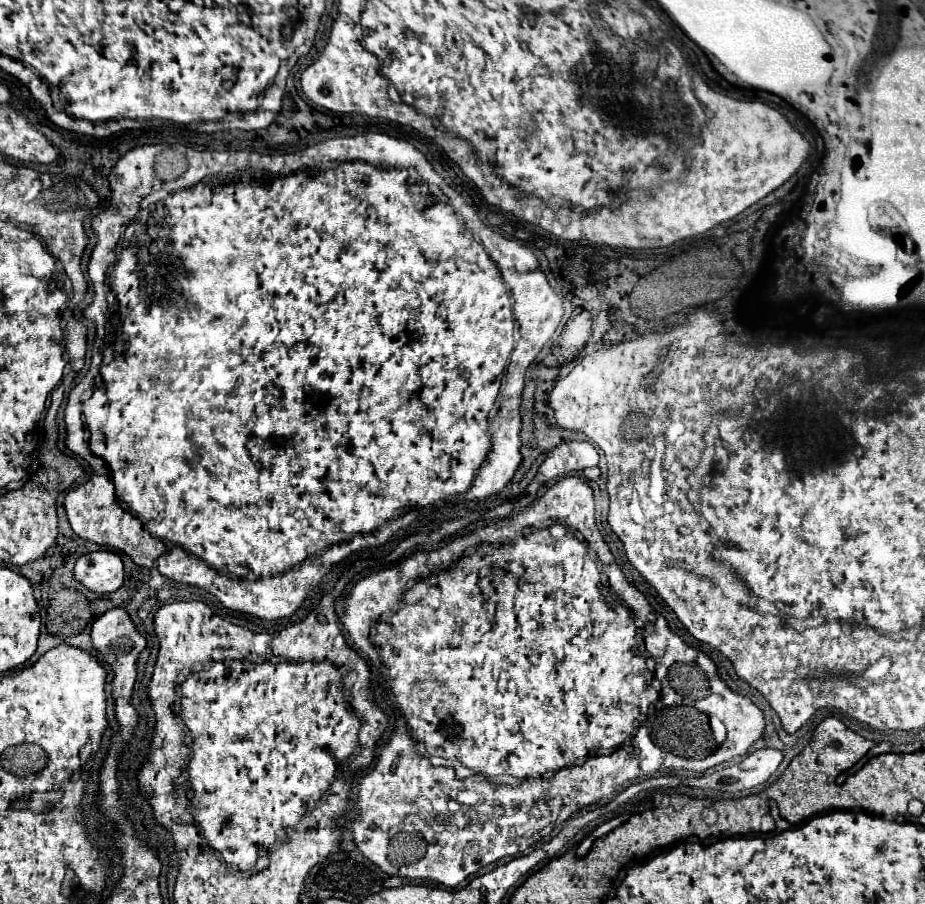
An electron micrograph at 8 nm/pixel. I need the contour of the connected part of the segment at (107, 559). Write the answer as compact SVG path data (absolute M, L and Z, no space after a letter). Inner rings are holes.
M113 551L85 553L77 559L73 569L75 581L85 585L89 591L107 595L123 585L123 561Z

